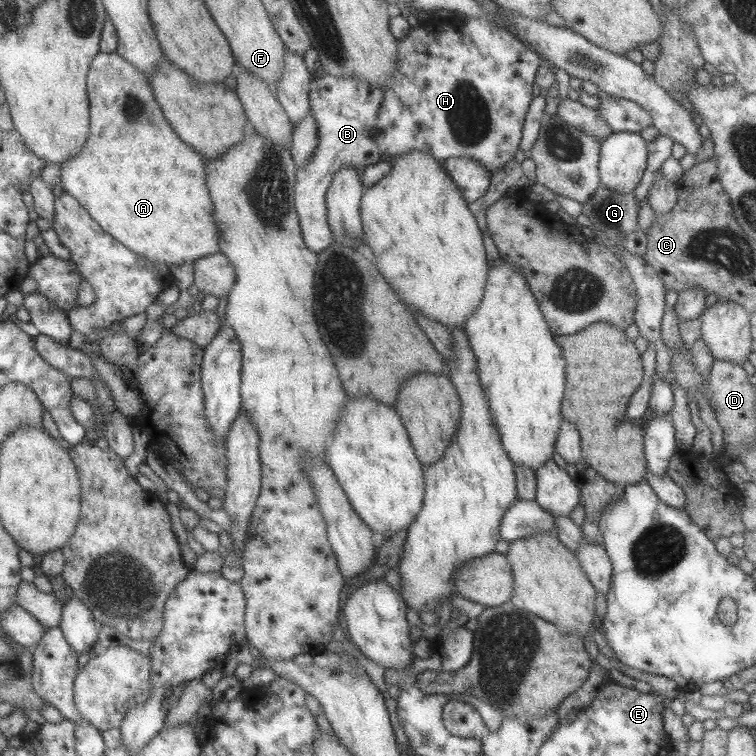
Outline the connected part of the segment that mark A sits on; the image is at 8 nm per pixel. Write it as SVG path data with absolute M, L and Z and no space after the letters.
M100 51L91 62L86 75L86 94L88 96L88 126L89 133L86 142L69 161L63 161L60 165L60 191L70 194L86 211L87 214L105 231L110 234L117 242L126 246L137 256L147 258L151 262L162 262L167 265L181 266L185 262L195 262L197 259L209 254L219 252L219 234L215 230L215 222L211 218L213 213L213 202L209 196L209 190L205 182L204 159L177 137L177 134L167 123L163 116L159 104L151 92L148 78L139 70L136 70L127 60L119 57L116 52L105 53Z

